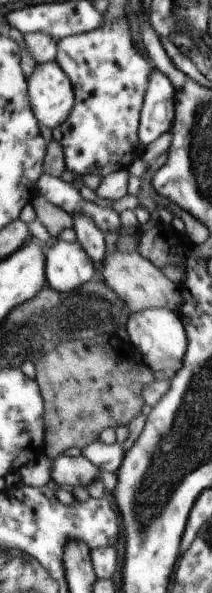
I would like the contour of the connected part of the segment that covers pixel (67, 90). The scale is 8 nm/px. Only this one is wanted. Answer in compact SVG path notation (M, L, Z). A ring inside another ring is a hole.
M57 60L38 64L28 77L32 110L40 124L53 129L61 127L74 110L74 83Z

